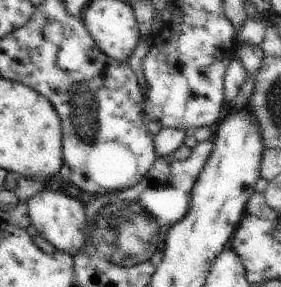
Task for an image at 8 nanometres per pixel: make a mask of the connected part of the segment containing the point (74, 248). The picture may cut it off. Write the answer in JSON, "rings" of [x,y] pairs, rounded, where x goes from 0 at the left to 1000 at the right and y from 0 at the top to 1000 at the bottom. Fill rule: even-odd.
{"rings":[[[153,662],[125,676],[96,704],[96,718],[110,780],[203,875],[228,875],[263,899],[310,854],[302,840],[310,774],[299,756],[299,714],[285,697],[210,669]]]}

